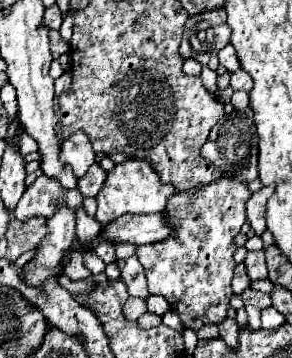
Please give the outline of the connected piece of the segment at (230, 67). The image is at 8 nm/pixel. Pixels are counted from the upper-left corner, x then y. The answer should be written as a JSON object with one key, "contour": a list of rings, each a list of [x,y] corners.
{"contour":[[[227,44],[225,48],[221,48],[217,56],[219,56],[221,66],[227,68],[227,72],[235,72],[235,70],[241,68],[241,66],[239,66],[239,60],[237,60],[237,56],[235,56],[235,50],[231,48],[231,44]]]}

